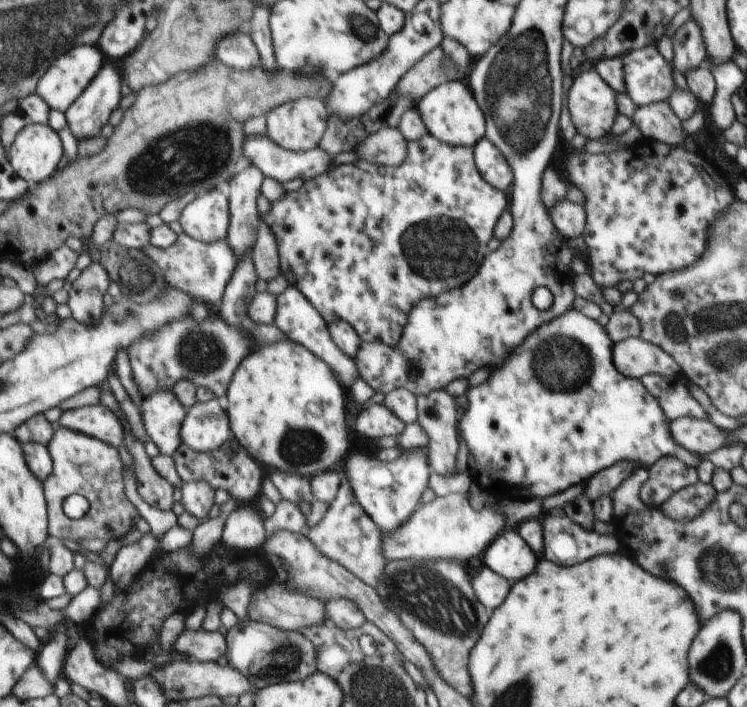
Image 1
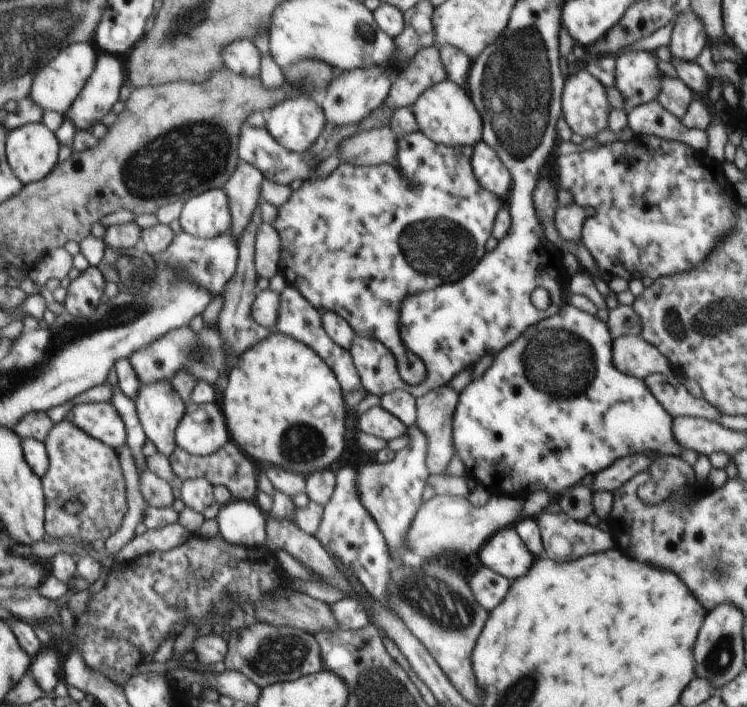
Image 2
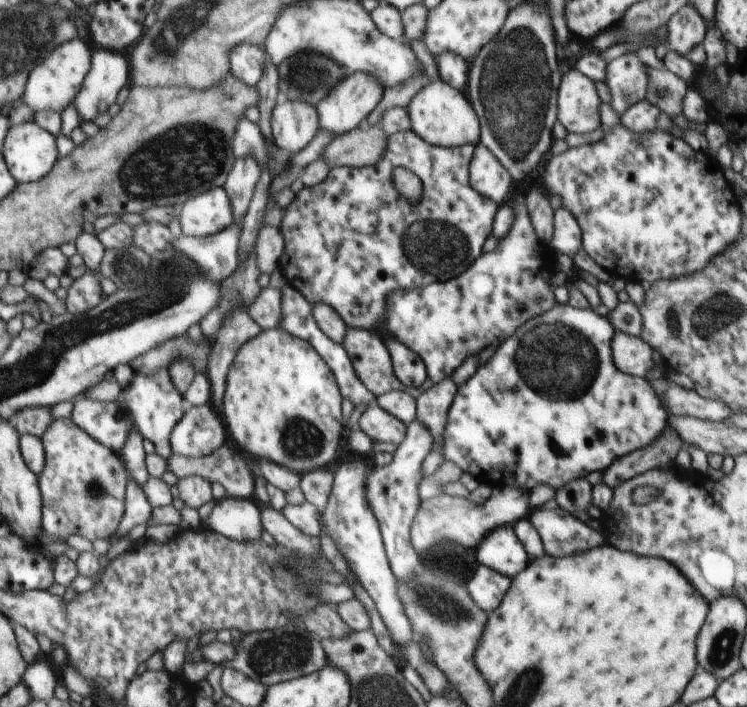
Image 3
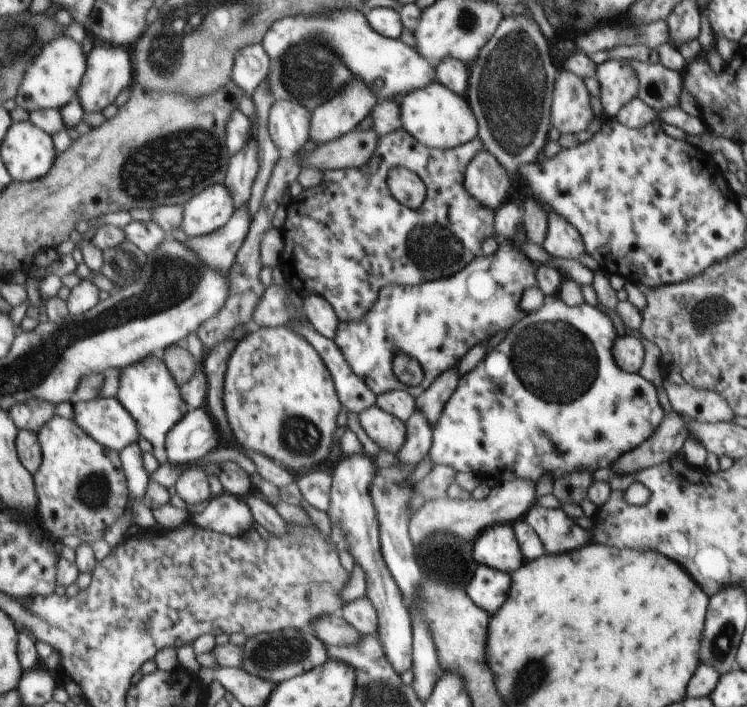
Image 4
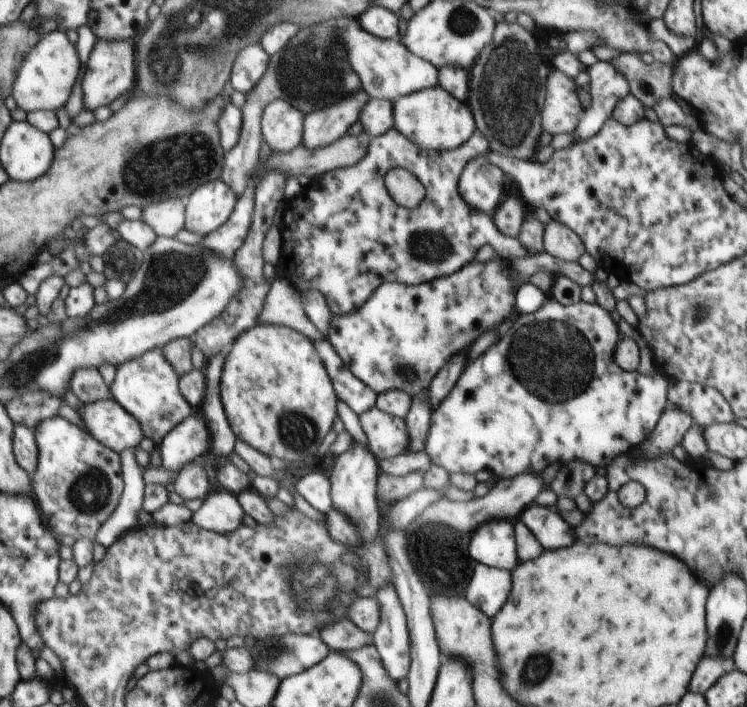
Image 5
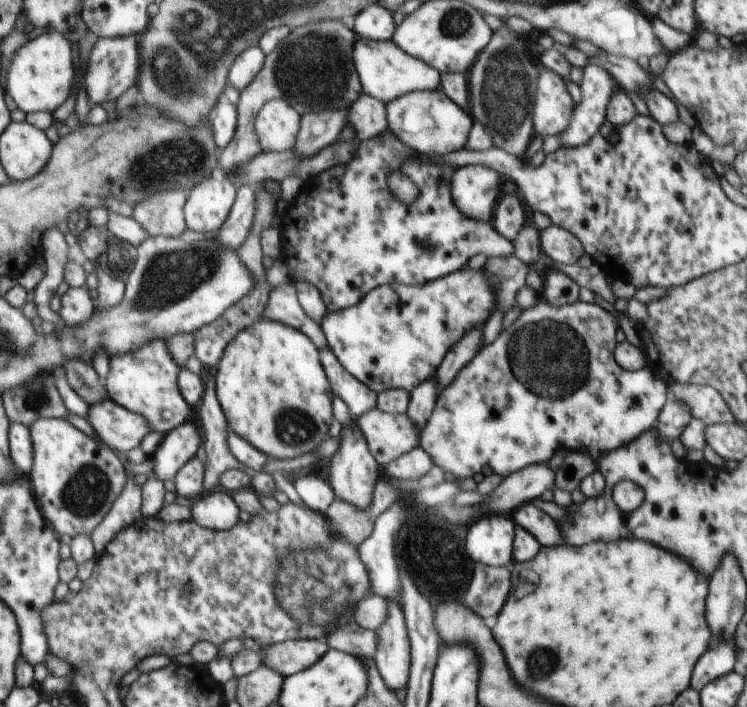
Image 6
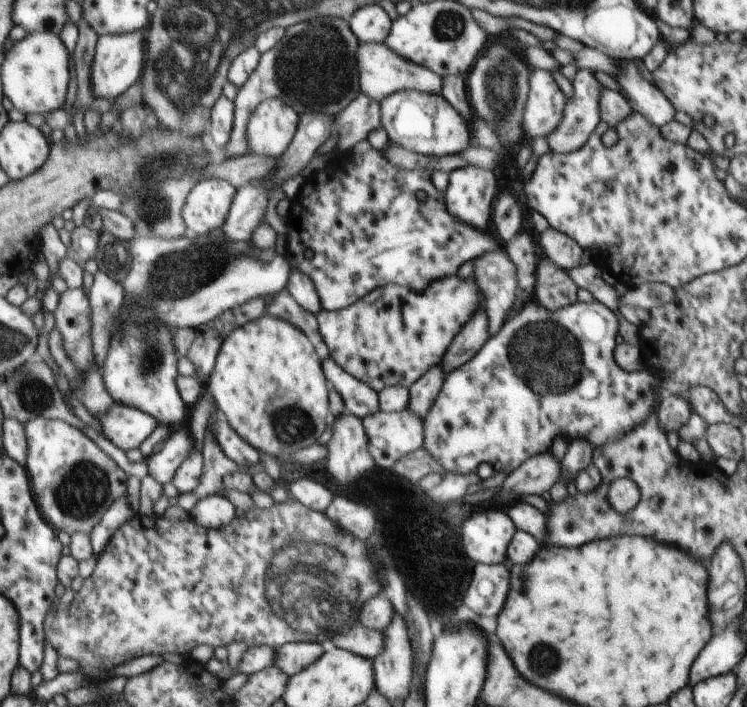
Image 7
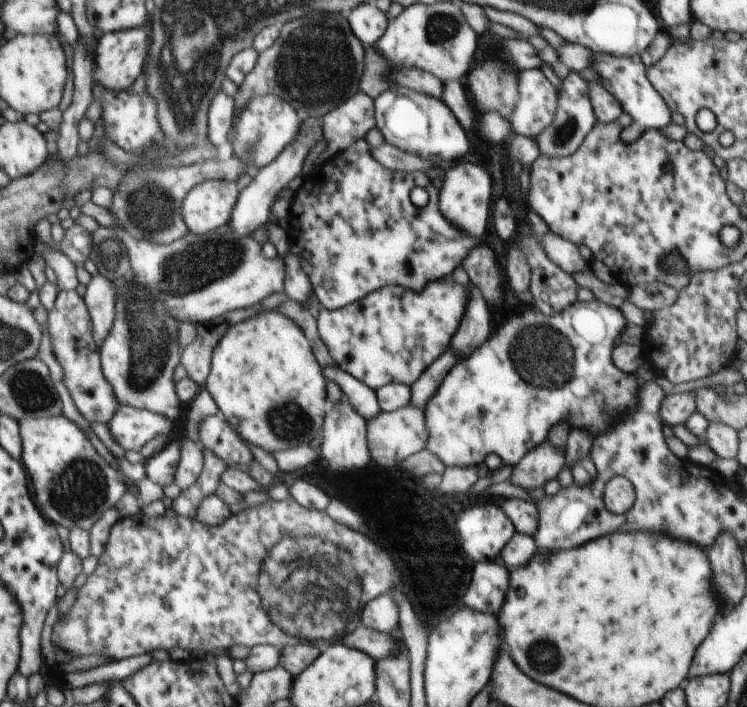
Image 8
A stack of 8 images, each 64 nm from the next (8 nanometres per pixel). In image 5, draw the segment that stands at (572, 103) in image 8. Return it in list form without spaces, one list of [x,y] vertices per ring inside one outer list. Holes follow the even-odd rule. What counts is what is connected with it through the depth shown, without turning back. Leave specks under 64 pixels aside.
[[[598,61],[587,70],[589,80],[589,94],[592,104],[579,117],[577,130],[573,133],[575,142],[588,140],[598,134],[602,126],[612,118],[617,103],[631,94],[625,77],[611,62]]]

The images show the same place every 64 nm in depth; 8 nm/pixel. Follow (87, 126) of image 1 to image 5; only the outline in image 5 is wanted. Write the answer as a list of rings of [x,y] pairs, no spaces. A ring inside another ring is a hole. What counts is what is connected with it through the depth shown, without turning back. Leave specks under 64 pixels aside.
[[[96,40],[82,78],[84,108],[95,111],[98,106],[108,106],[110,102],[118,99],[120,94],[130,92],[130,88],[134,88],[134,80],[136,80],[134,48],[132,48],[130,41]]]

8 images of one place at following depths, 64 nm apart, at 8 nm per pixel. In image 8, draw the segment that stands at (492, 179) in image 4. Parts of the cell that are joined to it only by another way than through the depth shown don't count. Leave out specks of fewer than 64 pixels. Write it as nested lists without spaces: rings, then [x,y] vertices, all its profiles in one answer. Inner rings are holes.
[[[462,162],[445,170],[444,185],[439,190],[438,206],[452,225],[480,239],[486,232],[490,218],[490,196],[492,196],[492,177],[488,171],[476,163]]]

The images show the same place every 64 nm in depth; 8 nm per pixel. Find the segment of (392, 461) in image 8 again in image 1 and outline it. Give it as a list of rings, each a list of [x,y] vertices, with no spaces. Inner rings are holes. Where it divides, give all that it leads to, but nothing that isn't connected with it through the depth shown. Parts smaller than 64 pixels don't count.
[[[372,404],[356,416],[355,430],[360,436],[370,440],[378,440],[383,436],[398,437],[405,432],[405,424],[401,422],[383,404]]]

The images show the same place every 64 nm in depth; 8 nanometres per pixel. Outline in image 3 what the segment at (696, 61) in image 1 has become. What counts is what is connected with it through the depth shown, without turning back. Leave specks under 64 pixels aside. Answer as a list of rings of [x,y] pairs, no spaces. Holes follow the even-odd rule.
[[[692,4],[682,6],[668,20],[666,46],[676,54],[686,57],[698,44],[702,45],[707,24]]]

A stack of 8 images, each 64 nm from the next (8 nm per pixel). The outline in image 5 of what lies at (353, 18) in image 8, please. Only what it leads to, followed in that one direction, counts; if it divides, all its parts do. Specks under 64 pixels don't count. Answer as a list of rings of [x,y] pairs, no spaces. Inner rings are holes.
[[[370,5],[369,8],[358,17],[359,26],[363,30],[382,39],[399,39],[399,13],[391,12],[386,8]]]

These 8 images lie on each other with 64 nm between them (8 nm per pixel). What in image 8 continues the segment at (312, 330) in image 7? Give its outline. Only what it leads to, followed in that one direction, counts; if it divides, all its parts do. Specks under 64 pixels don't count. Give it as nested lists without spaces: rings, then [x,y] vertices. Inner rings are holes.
[[[286,299],[274,311],[278,311],[280,314],[291,318],[303,330],[306,338],[310,341],[314,356],[322,368],[328,365],[336,365],[335,360],[329,353],[328,347],[320,338],[317,318],[314,318],[314,315],[308,309],[295,300]]]

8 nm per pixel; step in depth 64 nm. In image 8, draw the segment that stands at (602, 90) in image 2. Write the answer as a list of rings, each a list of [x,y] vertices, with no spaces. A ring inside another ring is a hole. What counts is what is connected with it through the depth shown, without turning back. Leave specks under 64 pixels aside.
[[[526,69],[518,74],[519,94],[508,122],[512,133],[535,138],[552,124],[559,92],[541,69]]]

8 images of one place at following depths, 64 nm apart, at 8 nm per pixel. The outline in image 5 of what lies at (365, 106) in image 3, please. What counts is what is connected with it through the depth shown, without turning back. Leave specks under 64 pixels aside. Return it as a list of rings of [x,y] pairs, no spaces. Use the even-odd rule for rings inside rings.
[[[361,89],[335,104],[306,115],[302,145],[308,149],[318,149],[343,138],[360,119],[369,100],[368,94]]]

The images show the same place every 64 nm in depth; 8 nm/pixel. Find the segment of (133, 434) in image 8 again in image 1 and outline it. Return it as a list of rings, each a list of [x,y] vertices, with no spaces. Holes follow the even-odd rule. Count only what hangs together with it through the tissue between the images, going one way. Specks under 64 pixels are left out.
[[[101,403],[64,411],[58,425],[82,435],[90,435],[116,449],[124,446],[126,430],[122,420]]]

